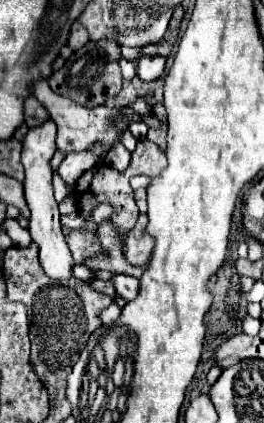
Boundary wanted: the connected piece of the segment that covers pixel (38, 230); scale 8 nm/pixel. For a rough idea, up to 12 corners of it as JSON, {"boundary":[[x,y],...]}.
{"boundary":[[56,125],[24,137],[30,235],[48,277],[68,279],[72,253],[60,231],[50,159]]}

